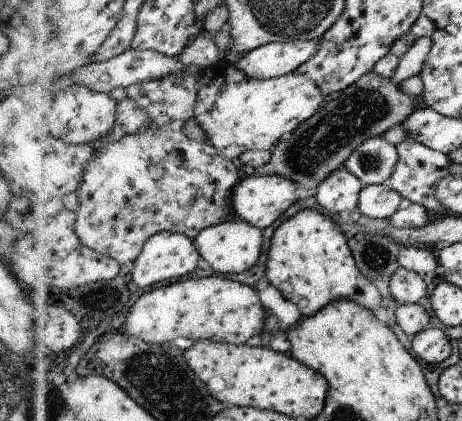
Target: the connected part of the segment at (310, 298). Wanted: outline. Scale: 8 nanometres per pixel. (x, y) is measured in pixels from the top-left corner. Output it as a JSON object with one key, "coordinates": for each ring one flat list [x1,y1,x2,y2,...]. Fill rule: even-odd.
{"coordinates":[[302,209,275,231,267,259,267,277,303,316,314,316,336,298,349,298,372,311,381,305,379,288,364,277,340,226,317,210]]}

